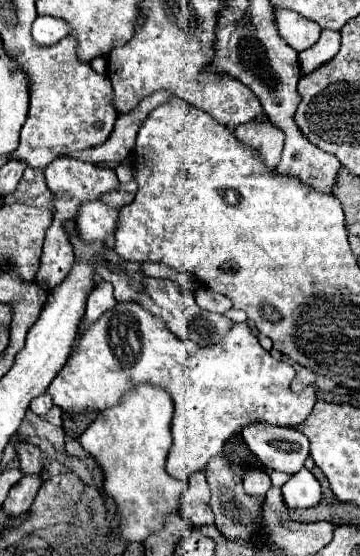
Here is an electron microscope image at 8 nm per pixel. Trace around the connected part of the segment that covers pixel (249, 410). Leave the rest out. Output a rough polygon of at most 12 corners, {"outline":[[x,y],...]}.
{"outline":[[142,305],[92,323],[48,393],[104,411],[138,383],[176,405],[186,481],[250,421],[296,425],[314,387],[234,325],[202,349]]}

